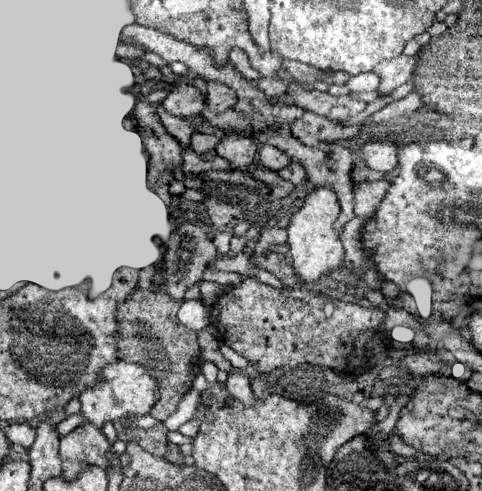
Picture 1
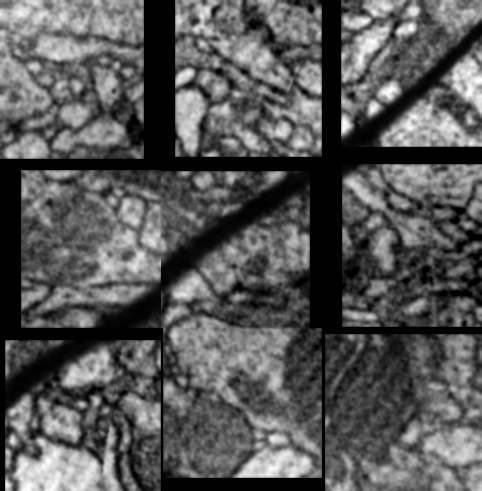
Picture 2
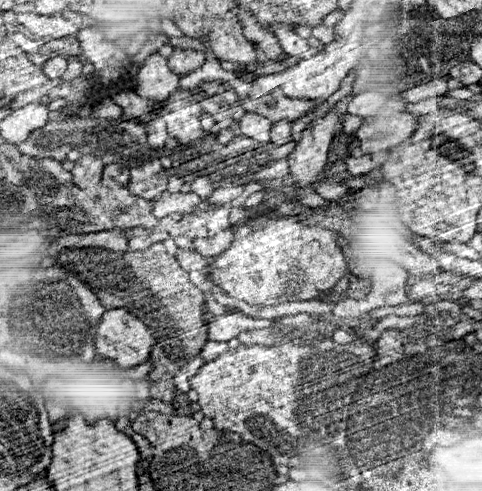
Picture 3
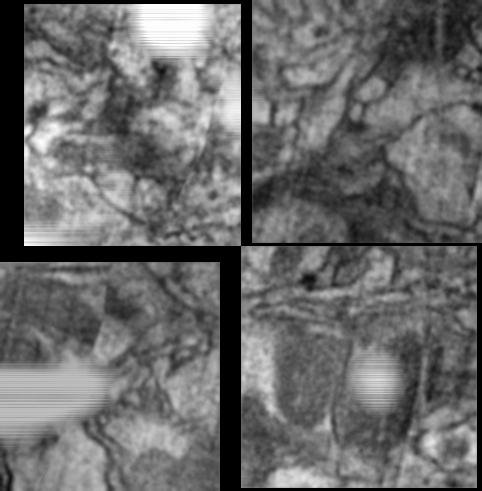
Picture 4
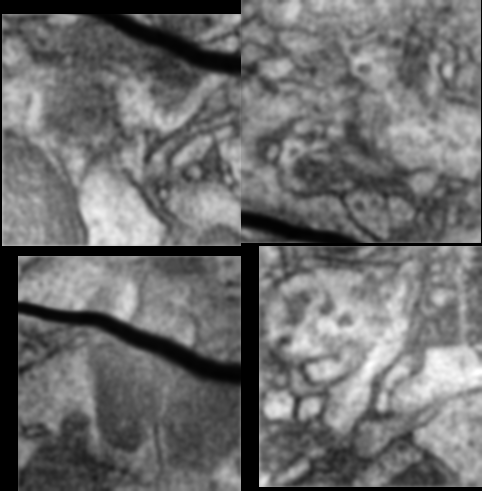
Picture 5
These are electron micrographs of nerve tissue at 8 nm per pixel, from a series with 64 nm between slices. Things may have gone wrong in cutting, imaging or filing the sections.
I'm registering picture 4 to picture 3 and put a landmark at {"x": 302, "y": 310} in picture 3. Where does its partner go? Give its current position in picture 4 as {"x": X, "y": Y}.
{"x": 289, "y": 296}

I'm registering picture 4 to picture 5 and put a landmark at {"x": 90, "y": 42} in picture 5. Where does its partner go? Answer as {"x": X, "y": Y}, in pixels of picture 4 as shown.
{"x": 18, "y": 298}

